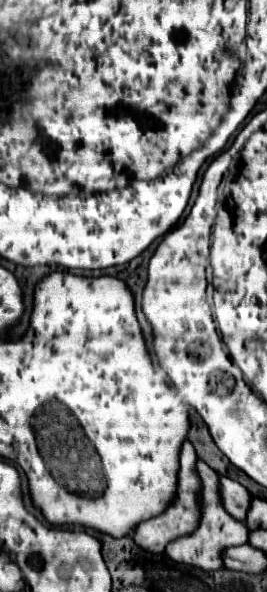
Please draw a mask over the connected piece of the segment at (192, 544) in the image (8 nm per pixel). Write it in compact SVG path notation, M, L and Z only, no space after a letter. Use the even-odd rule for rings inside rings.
M198 461L198 475L202 479L204 491L202 491L202 519L200 519L200 527L198 531L194 531L192 535L186 535L182 539L172 541L166 547L166 555L176 561L176 563L186 563L186 565L194 565L200 567L204 571L216 571L224 567L222 561L222 553L228 547L236 547L236 545L244 545L248 543L248 535L250 529L246 527L246 523L236 521L232 515L228 515L228 511L222 505L220 499L220 477L216 471L212 471L204 461Z

